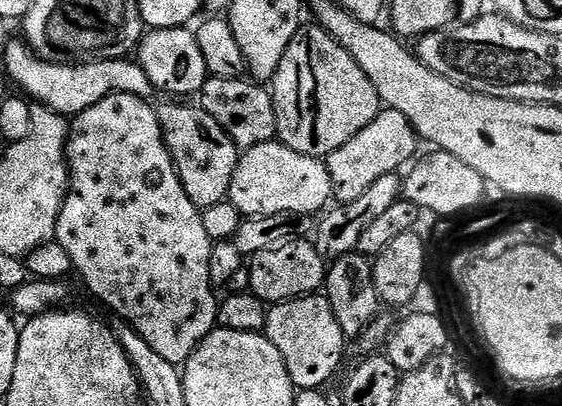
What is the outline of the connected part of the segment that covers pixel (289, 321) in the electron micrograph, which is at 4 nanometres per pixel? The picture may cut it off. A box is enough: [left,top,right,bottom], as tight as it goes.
[263,296,347,390]

